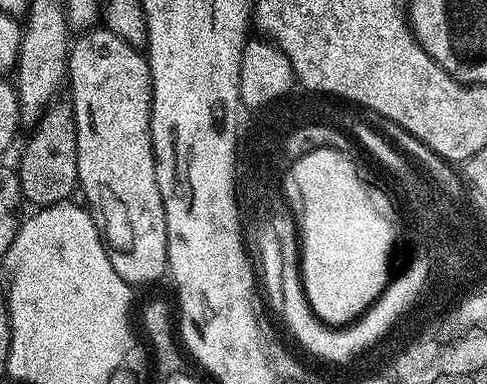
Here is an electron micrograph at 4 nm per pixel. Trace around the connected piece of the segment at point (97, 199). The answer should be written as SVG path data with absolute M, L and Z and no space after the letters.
M95 27L83 32L82 37L73 42L70 47L70 68L68 70L68 87L70 85L69 100L74 107L76 119L76 147L78 148L78 184L81 193L86 195L85 204L94 215L94 221L102 230L102 240L106 242L108 259L112 259L112 267L116 267L116 273L120 279L124 279L131 287L138 285L150 285L153 281L165 278L168 273L166 260L168 259L168 227L164 215L164 199L160 199L160 187L156 183L156 159L152 147L152 135L150 134L150 112L152 111L152 87L150 86L150 62L147 54L142 49L132 47L120 39L120 35L112 35L105 27Z

